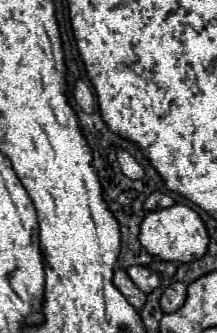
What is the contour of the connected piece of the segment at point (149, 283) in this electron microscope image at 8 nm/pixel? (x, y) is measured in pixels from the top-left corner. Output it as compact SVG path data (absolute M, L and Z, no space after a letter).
M131 266L129 270L127 270L127 274L129 274L129 278L135 282L135 286L139 288L139 290L143 290L143 292L153 292L157 286L159 286L159 276L155 274L155 272L151 272L149 268L145 268L145 266Z

